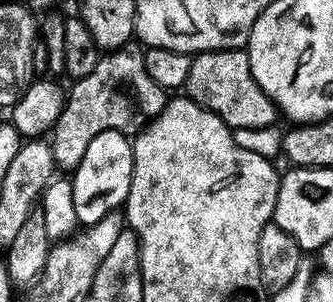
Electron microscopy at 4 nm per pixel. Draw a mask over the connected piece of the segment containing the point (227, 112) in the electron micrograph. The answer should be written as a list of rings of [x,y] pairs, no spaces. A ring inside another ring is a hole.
[[[203,50],[192,55],[191,72],[183,90],[194,102],[199,103],[224,120],[233,130],[262,129],[273,126],[279,118],[277,105],[259,88],[251,72],[248,53],[240,50]]]

